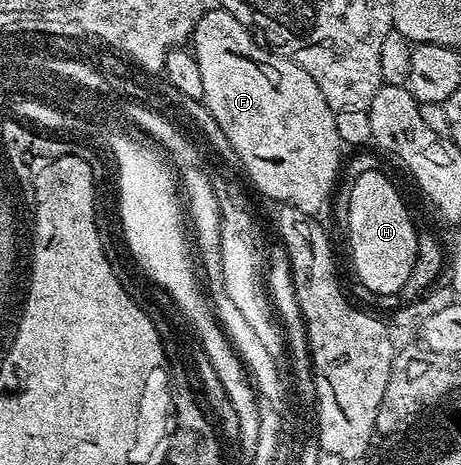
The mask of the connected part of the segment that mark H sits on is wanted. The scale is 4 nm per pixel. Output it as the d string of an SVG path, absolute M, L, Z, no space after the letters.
M369 169L354 179L349 189L349 253L367 292L381 297L400 294L415 263L418 232L400 191L383 174Z

